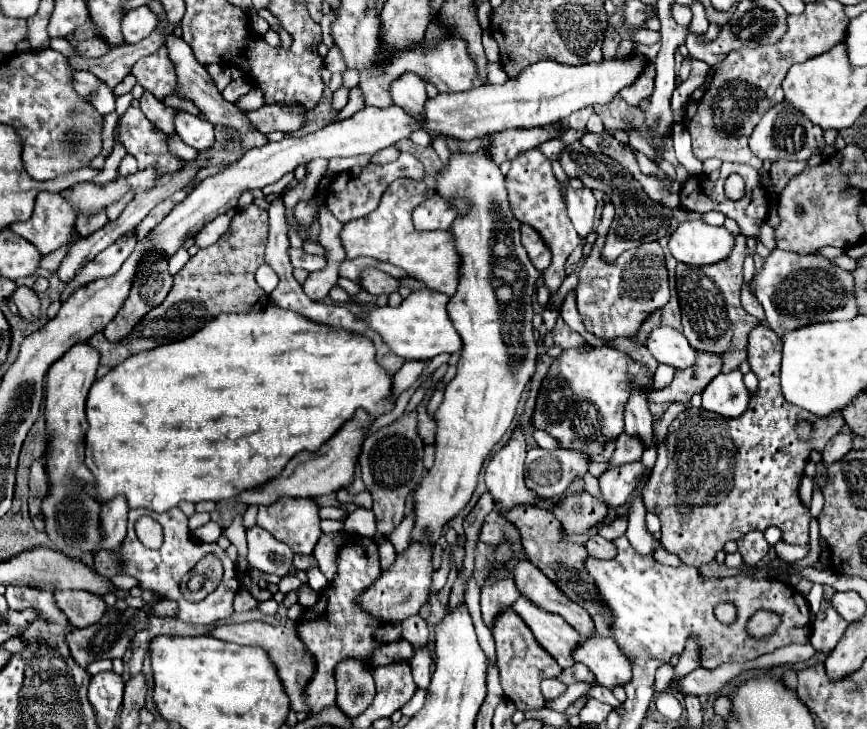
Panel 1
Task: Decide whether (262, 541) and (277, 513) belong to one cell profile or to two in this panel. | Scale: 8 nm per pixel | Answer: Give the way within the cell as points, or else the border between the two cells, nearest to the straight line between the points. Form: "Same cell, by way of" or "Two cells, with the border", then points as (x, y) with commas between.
Two cells, with the border (257, 526), (271, 533), (275, 539), (283, 541), (295, 554)

